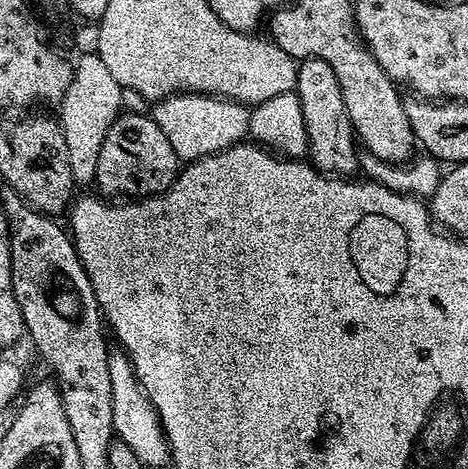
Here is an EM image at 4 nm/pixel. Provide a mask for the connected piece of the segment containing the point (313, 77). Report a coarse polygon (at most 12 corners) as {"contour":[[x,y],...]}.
{"contour":[[305,58],[296,92],[309,164],[357,174],[360,149],[332,67]]}

